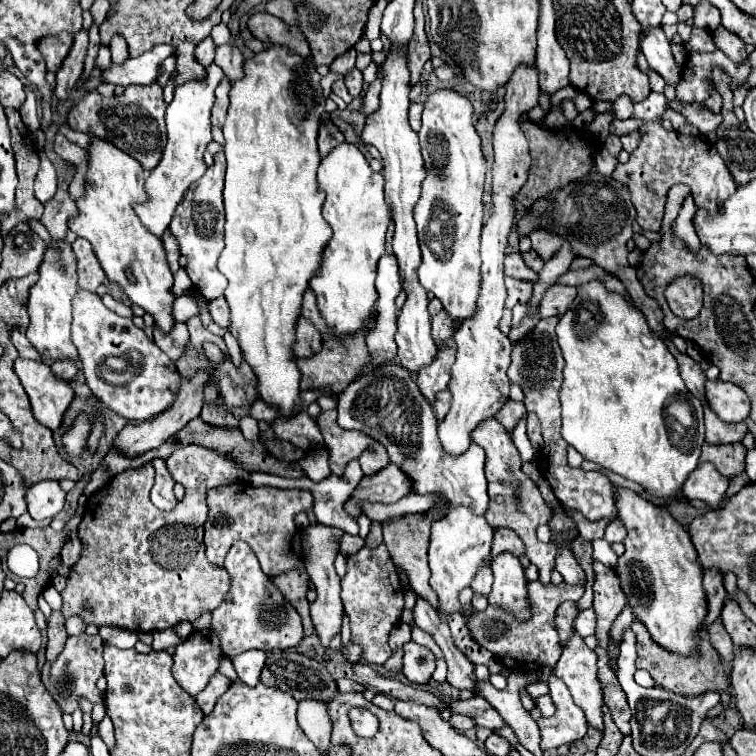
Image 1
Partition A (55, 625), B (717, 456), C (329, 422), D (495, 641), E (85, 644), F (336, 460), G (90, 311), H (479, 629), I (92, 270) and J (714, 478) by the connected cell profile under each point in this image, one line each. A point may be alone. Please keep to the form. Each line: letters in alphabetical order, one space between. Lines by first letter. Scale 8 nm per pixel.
A
B
C F
D H
E
G
I
J

